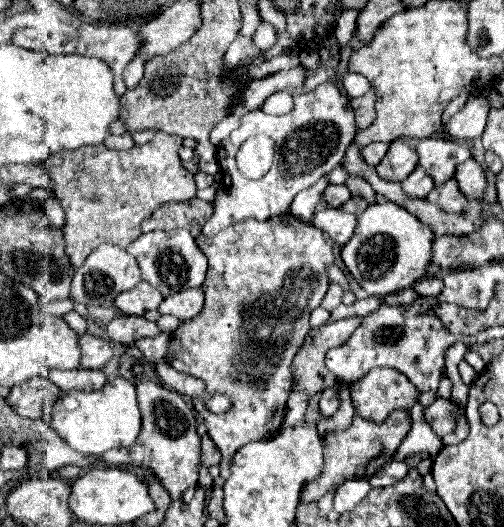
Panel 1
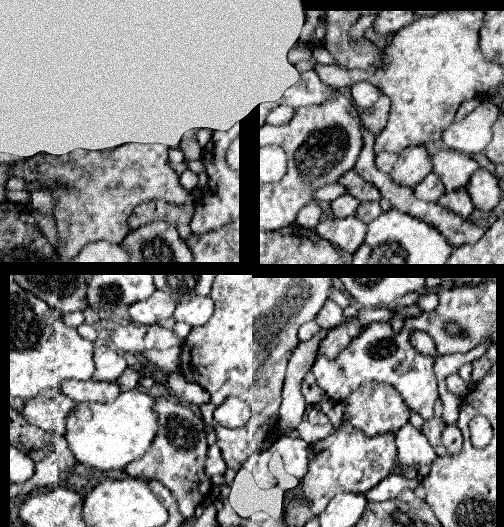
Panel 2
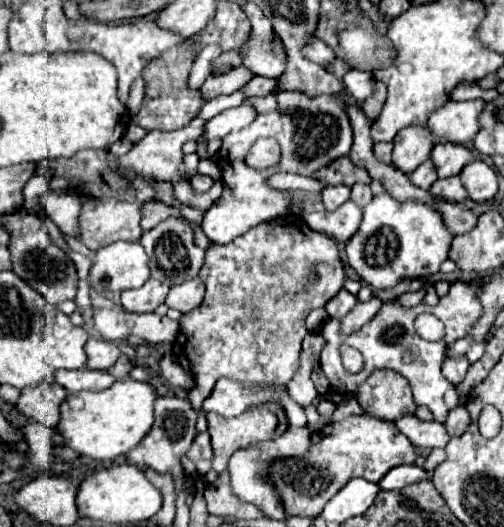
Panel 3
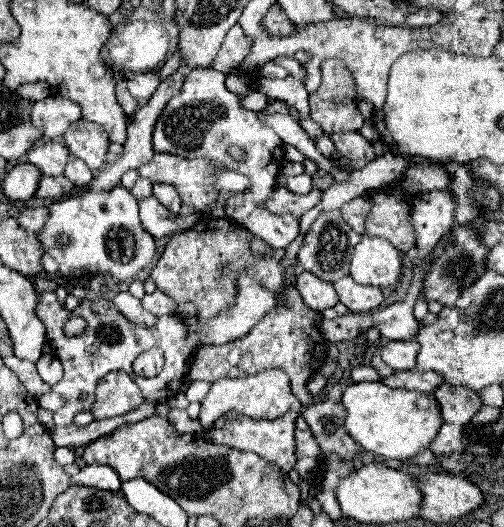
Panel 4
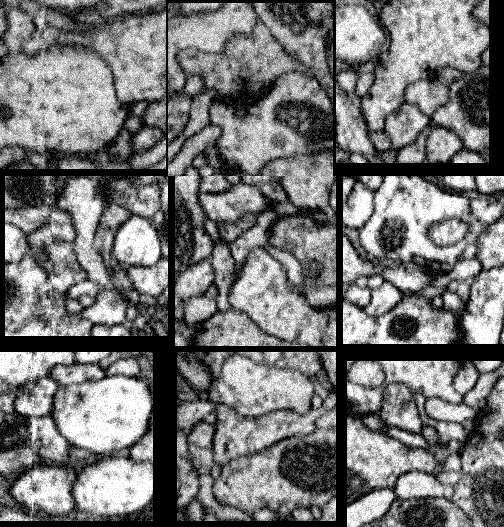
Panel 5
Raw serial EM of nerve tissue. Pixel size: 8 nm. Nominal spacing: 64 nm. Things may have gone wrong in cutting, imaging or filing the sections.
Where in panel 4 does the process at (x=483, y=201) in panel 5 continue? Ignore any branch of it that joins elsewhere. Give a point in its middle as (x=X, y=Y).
(x=32, y=219)

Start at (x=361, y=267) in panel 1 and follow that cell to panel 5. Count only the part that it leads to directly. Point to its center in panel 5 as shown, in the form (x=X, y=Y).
(x=406, y=208)

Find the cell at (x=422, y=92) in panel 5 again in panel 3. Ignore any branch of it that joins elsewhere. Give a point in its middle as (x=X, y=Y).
(x=457, y=123)

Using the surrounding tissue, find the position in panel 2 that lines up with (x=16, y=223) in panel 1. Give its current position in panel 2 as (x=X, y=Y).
(x=3, y=221)

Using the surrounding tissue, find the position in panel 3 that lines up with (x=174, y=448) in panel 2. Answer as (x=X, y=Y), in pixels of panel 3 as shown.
(x=164, y=437)

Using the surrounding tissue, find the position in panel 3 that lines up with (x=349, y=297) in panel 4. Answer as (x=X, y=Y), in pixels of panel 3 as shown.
(x=154, y=297)

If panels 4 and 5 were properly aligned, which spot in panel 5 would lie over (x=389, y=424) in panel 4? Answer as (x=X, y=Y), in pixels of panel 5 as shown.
(x=99, y=417)

